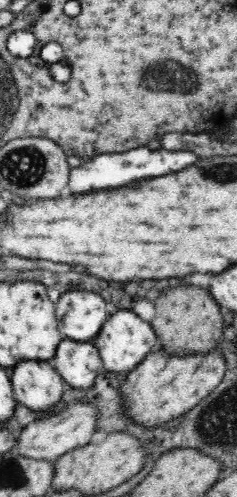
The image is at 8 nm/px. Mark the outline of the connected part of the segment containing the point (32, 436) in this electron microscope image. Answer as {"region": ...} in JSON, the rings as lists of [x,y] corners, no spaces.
{"region":[[[81,398],[70,401],[57,413],[30,422],[23,430],[20,430],[16,449],[30,459],[55,461],[64,453],[90,443],[92,435],[97,431],[98,416],[99,409],[93,403],[82,401]]]}

